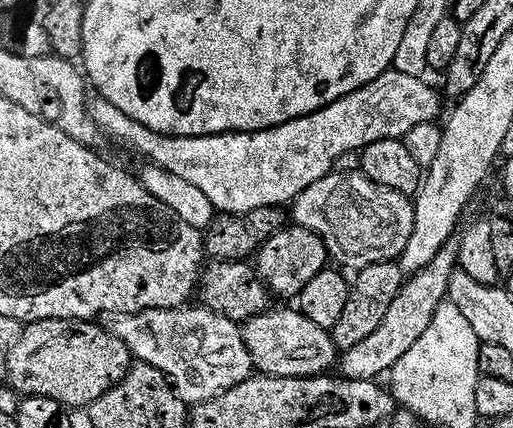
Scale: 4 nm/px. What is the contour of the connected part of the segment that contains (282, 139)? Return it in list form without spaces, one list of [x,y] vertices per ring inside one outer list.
[[[388,69],[383,75],[379,75],[379,79],[375,79],[367,87],[363,87],[359,91],[355,91],[351,95],[347,95],[343,99],[339,99],[335,103],[331,103],[327,107],[323,107],[317,113],[312,113],[306,117],[295,119],[286,125],[280,125],[274,129],[264,129],[258,133],[220,133],[214,137],[164,137],[161,133],[153,133],[149,127],[143,127],[143,123],[135,123],[135,119],[131,119],[127,115],[123,115],[123,111],[119,111],[119,107],[115,107],[115,103],[107,103],[107,99],[103,99],[100,95],[93,95],[88,98],[89,117],[95,123],[95,127],[99,127],[102,138],[118,141],[125,149],[130,149],[133,153],[138,153],[144,160],[151,165],[157,165],[163,171],[171,171],[171,175],[179,175],[179,179],[183,179],[186,183],[192,183],[199,191],[203,191],[203,195],[207,195],[207,199],[211,199],[214,210],[221,215],[236,215],[246,213],[247,211],[255,211],[259,207],[285,207],[297,200],[297,196],[303,191],[307,191],[307,187],[311,187],[311,183],[319,183],[319,179],[328,177],[334,172],[335,162],[339,159],[339,155],[344,153],[356,153],[365,151],[368,145],[377,145],[380,141],[389,141],[385,143],[400,142],[415,127],[423,127],[424,124],[434,124],[438,120],[437,116],[441,113],[441,101],[443,97],[440,92],[437,93],[426,82],[419,77],[411,75],[403,75],[398,69]]]

